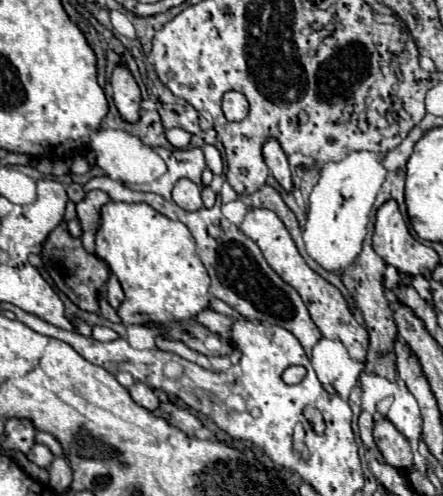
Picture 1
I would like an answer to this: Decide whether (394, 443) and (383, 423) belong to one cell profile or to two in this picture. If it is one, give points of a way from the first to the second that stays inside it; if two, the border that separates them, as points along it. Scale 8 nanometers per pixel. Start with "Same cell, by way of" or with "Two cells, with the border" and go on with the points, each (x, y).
Same cell, by way of (390, 434)

